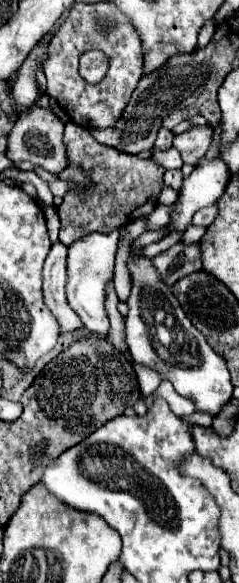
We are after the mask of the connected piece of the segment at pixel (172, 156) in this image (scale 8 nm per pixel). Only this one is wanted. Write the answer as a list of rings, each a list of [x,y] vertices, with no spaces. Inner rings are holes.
[[[154,152],[154,156],[152,156],[160,166],[164,166],[164,168],[182,168],[182,158],[180,158],[180,152]]]

